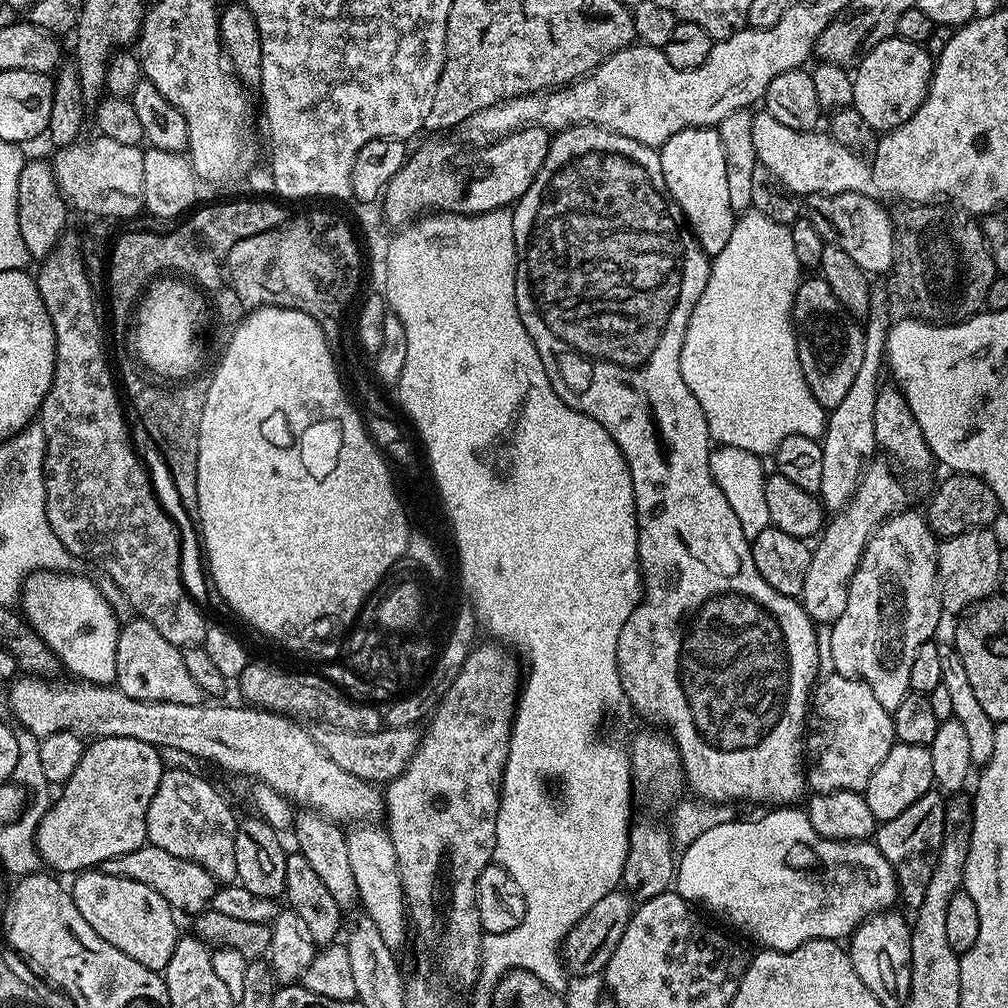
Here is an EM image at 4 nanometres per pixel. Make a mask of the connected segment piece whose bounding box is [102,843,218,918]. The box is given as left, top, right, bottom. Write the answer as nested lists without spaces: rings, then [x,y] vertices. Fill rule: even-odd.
[[[146,843],[138,850],[130,850],[130,854],[122,854],[118,858],[108,860],[102,866],[106,874],[114,874],[122,878],[130,878],[134,882],[142,882],[142,886],[150,886],[177,913],[185,912],[189,918],[195,918],[211,905],[218,882],[210,873],[198,866],[198,862],[190,862],[186,858],[178,858],[178,854],[169,854],[158,846]]]

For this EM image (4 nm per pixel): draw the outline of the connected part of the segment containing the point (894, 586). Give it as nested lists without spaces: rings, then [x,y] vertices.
[[[901,510],[895,516],[888,517],[879,524],[868,545],[864,547],[862,558],[856,567],[856,573],[848,583],[846,594],[846,610],[831,625],[826,643],[830,646],[830,654],[834,654],[834,666],[842,676],[855,676],[864,680],[878,702],[886,706],[890,713],[902,703],[910,691],[910,665],[914,663],[914,654],[918,654],[918,646],[929,643],[940,624],[942,605],[940,602],[940,579],[938,578],[938,562],[936,549],[938,537],[932,532],[928,521],[919,512]]]

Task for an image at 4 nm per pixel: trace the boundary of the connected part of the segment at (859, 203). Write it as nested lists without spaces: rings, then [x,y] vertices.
[[[843,192],[833,196],[809,196],[806,208],[810,213],[812,225],[822,234],[825,244],[838,246],[838,250],[846,250],[854,262],[866,273],[891,273],[894,268],[894,249],[896,233],[894,220],[888,217],[883,203],[870,198],[861,192]]]

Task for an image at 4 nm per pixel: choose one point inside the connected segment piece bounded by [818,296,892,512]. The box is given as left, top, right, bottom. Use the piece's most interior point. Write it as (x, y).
(848, 442)

